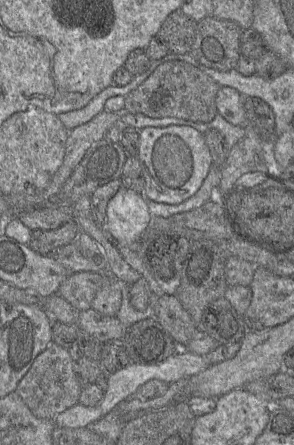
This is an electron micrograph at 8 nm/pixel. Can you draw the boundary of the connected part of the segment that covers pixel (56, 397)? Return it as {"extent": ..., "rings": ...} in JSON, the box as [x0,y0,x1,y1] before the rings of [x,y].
{"extent":[16,341,81,419],"rings":[[[52,341],[32,363],[19,381],[16,393],[38,418],[54,419],[55,416],[79,403],[81,385],[74,371],[74,360],[67,349]]]}

